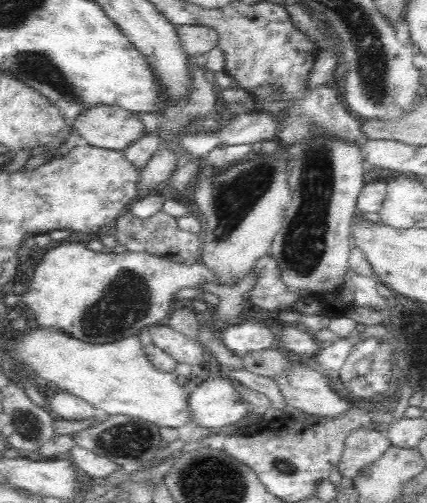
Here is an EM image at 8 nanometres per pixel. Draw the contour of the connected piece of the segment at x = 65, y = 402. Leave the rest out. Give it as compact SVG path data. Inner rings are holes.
M57 393L49 399L50 407L57 419L70 420L72 422L86 422L95 420L100 416L99 410L72 394Z

